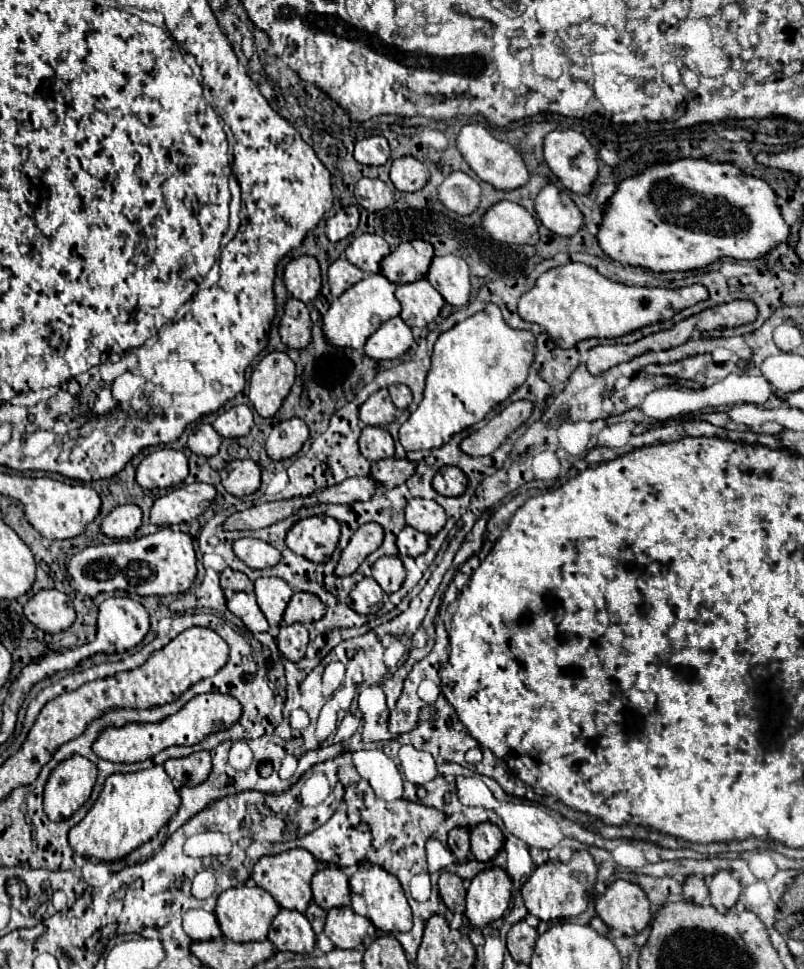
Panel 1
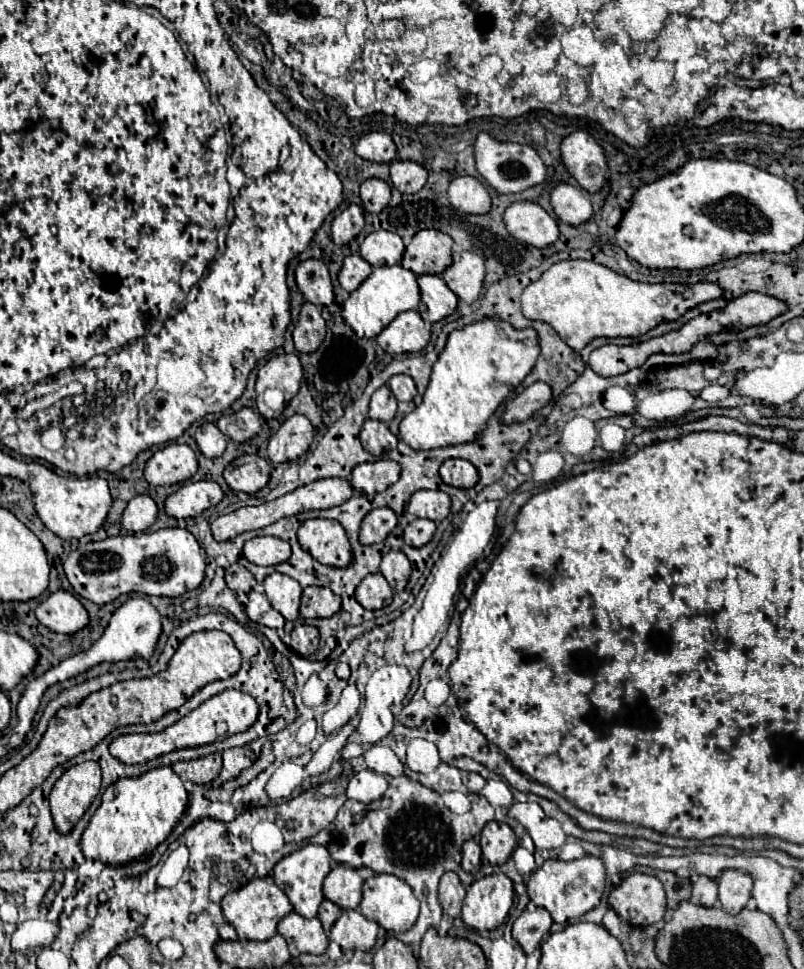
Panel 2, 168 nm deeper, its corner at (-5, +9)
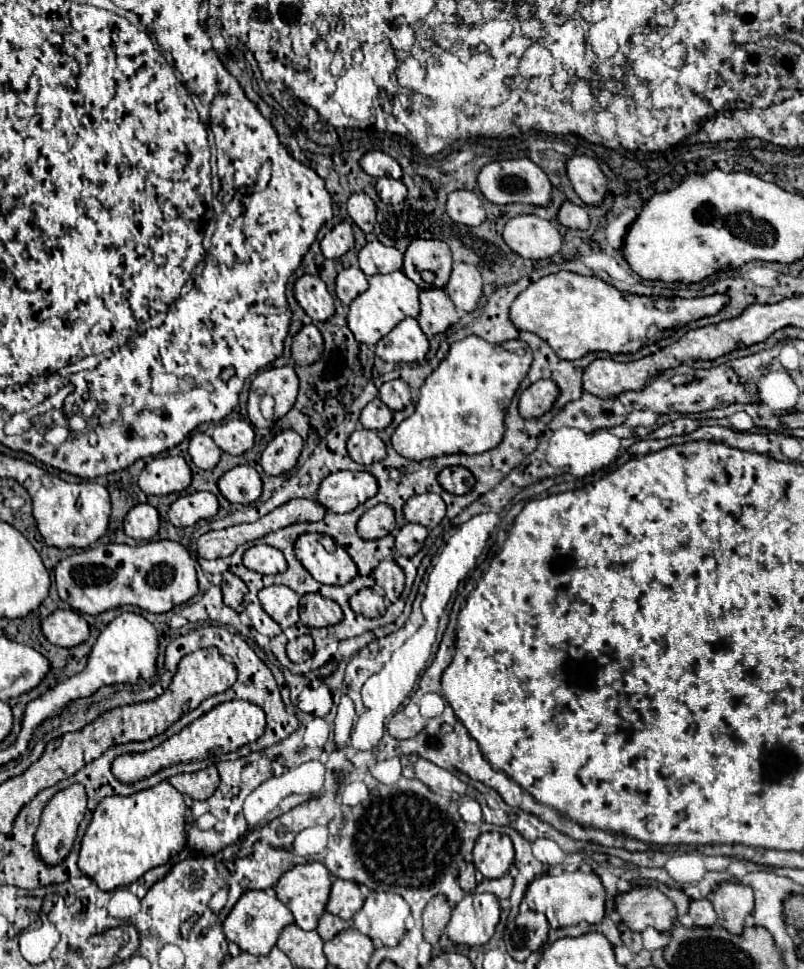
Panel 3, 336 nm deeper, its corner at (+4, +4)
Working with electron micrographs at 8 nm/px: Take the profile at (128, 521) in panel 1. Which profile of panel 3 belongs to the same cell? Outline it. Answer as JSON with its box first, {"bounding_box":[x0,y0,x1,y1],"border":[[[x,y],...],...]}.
{"bounding_box":[124,503,160,541],"border":[[[150,503],[132,507],[124,519],[126,535],[138,541],[152,539],[158,533],[158,527],[160,527],[160,517],[158,517],[158,511]]]}

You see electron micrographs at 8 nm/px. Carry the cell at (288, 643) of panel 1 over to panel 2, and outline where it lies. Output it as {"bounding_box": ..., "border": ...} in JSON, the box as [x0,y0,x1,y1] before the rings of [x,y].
{"bounding_box":[291,626,319,656],"border":[[[295,626],[291,632],[291,650],[299,656],[313,656],[319,646],[319,630],[315,626]]]}

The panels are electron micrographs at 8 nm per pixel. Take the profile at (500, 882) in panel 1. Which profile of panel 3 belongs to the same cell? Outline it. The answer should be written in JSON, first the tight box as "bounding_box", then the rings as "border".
{"bounding_box":[446,893,500,945],"border":[[[466,893],[454,907],[446,927],[448,937],[460,945],[484,945],[500,919],[500,901],[492,893]]]}

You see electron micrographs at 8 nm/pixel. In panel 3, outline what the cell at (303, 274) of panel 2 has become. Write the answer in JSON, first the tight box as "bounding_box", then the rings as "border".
{"bounding_box":[294,275,334,321],"border":[[[302,275],[294,283],[294,297],[312,321],[326,321],[334,315],[334,299],[318,275]]]}

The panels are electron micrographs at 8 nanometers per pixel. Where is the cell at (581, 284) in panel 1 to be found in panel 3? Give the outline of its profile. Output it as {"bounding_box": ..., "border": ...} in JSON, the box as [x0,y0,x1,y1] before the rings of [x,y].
{"bounding_box":[510,271,728,361],"border":[[[558,271],[522,291],[510,307],[510,319],[516,329],[536,333],[548,341],[560,359],[574,361],[588,351],[634,353],[694,319],[718,313],[726,303],[728,297],[718,293],[692,299],[632,295],[594,275],[584,277],[572,271]]]}

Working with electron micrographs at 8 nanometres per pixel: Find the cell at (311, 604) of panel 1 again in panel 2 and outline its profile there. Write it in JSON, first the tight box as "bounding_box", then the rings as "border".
{"bounding_box":[301,586,341,618],"border":[[[307,586],[301,596],[301,616],[303,618],[329,618],[341,610],[341,598],[329,588]]]}

